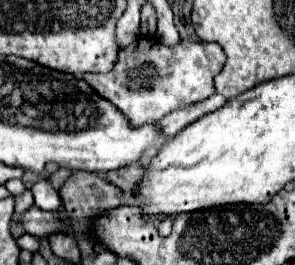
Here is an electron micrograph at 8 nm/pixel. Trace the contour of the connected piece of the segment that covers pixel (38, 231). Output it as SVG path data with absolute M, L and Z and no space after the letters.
M35 204L21 216L19 222L31 236L49 236L55 230L67 232L67 226L59 218L59 212L43 212L41 208L35 208Z

